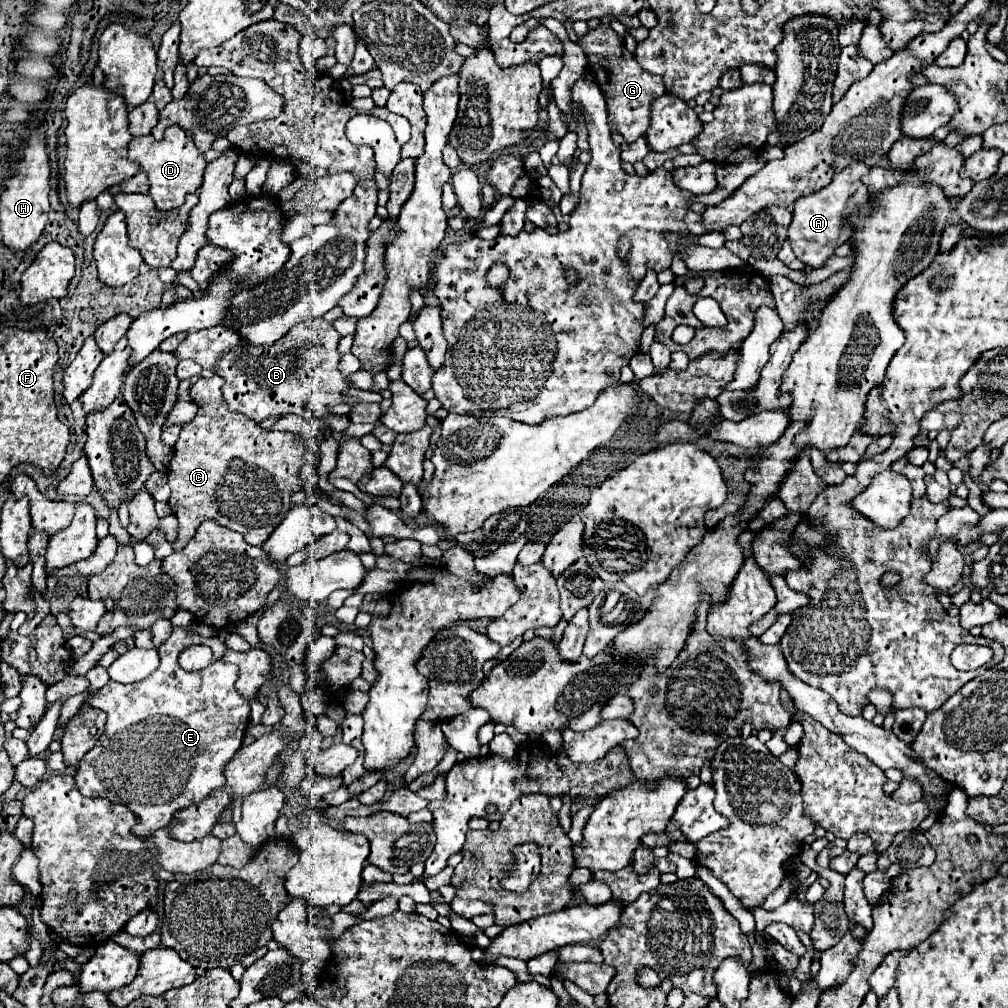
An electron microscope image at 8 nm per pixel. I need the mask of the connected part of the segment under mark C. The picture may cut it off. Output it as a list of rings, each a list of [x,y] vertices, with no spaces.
[[[218,375],[194,383],[190,395],[204,405],[196,419],[184,425],[168,465],[168,485],[172,489],[168,503],[178,519],[174,551],[180,551],[206,519],[222,519],[216,523],[260,547],[286,517],[292,493],[302,489],[300,469],[308,461],[306,445],[300,445],[288,431],[266,431],[248,417],[228,411],[220,387],[222,379]]]

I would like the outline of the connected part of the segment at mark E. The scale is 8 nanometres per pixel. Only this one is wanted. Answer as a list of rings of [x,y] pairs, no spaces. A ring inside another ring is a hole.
[[[172,627],[172,635],[158,647],[160,665],[152,675],[130,685],[110,681],[90,699],[90,705],[102,709],[108,715],[108,721],[102,737],[80,761],[80,767],[76,769],[76,785],[82,795],[98,795],[112,803],[124,801],[132,805],[134,809],[130,811],[138,817],[136,835],[152,835],[156,829],[168,825],[176,811],[224,785],[224,765],[240,749],[246,727],[250,725],[250,705],[234,687],[238,667],[222,661],[224,651],[226,645],[218,641],[218,637],[202,637],[186,627]],[[190,645],[208,645],[214,663],[200,671],[184,671],[178,663],[178,655]]]

